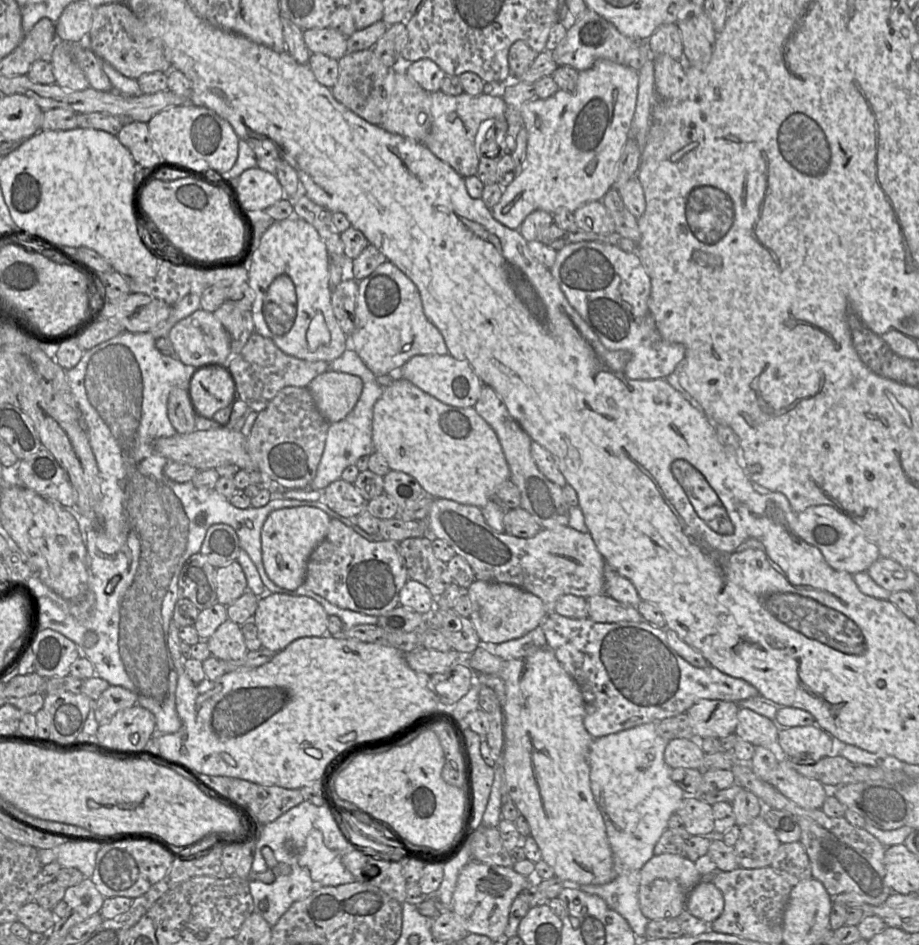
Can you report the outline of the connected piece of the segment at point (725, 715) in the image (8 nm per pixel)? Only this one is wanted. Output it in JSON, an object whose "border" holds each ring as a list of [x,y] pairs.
{"border":[[[699,700],[685,713],[699,742],[706,737],[722,738],[735,733],[739,706],[732,701]]]}

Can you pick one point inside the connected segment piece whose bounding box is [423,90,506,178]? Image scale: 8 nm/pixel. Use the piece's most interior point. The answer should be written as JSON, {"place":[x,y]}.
{"place":[456,120]}

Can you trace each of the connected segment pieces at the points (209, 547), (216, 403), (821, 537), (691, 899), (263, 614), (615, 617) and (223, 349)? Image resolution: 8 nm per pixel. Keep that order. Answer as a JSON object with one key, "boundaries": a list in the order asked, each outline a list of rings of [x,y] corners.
{"boundaries":[[[[213,524],[206,532],[200,553],[216,569],[237,561],[241,551],[239,538],[228,524]]],[[[206,368],[193,376],[188,392],[196,414],[212,418],[218,410],[230,404],[233,381],[223,368]]],[[[830,505],[811,506],[798,513],[795,533],[808,544],[818,548],[827,563],[838,571],[855,574],[867,572],[881,556],[878,547],[848,516]]],[[[700,882],[688,896],[686,910],[711,925],[724,910],[724,897],[712,882]]],[[[271,593],[259,599],[258,608],[249,621],[253,621],[258,629],[258,637],[262,647],[273,652],[280,652],[293,641],[303,637],[322,637],[328,633],[328,614],[323,606],[307,596],[292,596],[288,594]]],[[[605,593],[586,598],[588,618],[600,623],[644,620],[633,606],[616,601]]],[[[203,309],[178,321],[170,330],[168,338],[173,345],[175,357],[188,366],[195,367],[206,362],[228,366],[228,361],[232,356],[227,331],[213,313]]]]}

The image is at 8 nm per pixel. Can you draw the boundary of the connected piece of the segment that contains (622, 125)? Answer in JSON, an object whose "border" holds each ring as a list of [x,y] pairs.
{"border":[[[600,59],[597,60],[591,68],[579,72],[577,85],[573,91],[559,89],[554,95],[547,99],[535,97],[532,100],[525,102],[520,110],[521,117],[524,121],[524,127],[528,132],[525,162],[523,167],[518,170],[513,181],[503,189],[503,194],[499,202],[491,208],[491,213],[494,219],[510,229],[519,230],[524,219],[535,210],[544,210],[552,215],[560,210],[568,210],[573,213],[588,202],[601,201],[607,191],[615,186],[618,164],[623,149],[631,136],[632,120],[637,103],[638,85],[638,71],[630,68],[626,64]]]}

